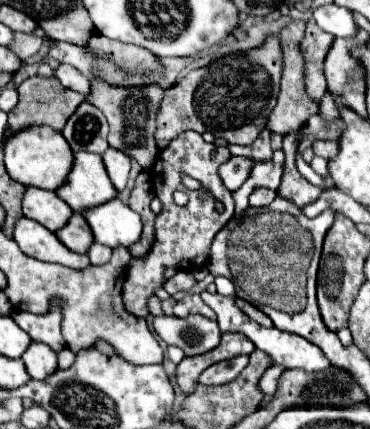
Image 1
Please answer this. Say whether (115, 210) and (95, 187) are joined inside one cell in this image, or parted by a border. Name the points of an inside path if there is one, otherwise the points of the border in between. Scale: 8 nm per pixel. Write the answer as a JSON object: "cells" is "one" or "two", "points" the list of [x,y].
{"cells":"two","points":[[83,215],[87,210],[98,208],[101,204],[106,204],[108,201],[117,198]]}

